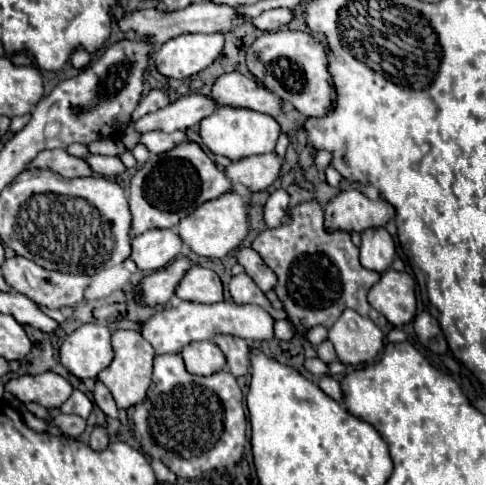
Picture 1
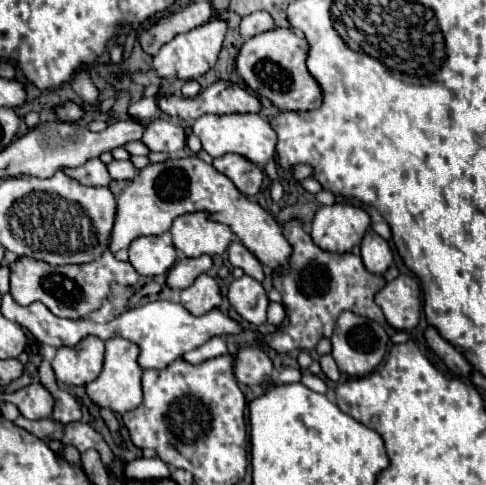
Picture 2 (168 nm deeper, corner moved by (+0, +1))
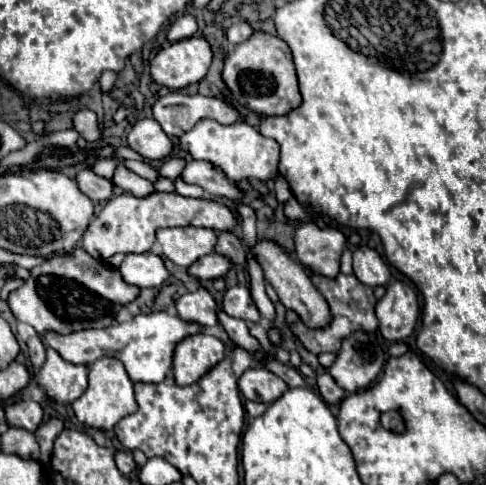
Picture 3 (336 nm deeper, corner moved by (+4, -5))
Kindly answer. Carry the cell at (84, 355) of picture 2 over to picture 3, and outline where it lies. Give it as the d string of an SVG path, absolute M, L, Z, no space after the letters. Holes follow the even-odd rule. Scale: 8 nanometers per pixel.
M46 349L46 363L38 371L36 381L50 399L72 403L88 387L88 365L68 363L56 351Z

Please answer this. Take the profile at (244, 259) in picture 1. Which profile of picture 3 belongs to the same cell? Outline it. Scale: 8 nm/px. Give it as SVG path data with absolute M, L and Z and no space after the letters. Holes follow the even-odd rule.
M220 233L218 243L216 243L216 253L228 257L232 265L236 267L246 267L246 249L238 235L234 233Z

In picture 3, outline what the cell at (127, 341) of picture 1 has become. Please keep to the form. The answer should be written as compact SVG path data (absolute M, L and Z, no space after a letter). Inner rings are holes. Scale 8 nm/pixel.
M116 357L98 359L94 365L90 365L88 383L90 385L84 391L84 395L72 403L72 409L74 409L80 423L84 423L88 427L110 431L120 419L124 419L126 415L132 415L136 411L138 403L134 399L134 383L128 377L120 359L116 359Z

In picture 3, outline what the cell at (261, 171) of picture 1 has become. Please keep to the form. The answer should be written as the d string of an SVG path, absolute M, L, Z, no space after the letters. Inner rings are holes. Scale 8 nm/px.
M190 161L182 169L182 179L192 185L200 185L212 197L226 197L230 201L242 201L244 191L230 181L222 169L208 161Z

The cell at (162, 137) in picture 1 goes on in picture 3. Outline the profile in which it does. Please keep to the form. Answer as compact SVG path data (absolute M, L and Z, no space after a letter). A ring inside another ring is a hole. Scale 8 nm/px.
M140 119L128 133L128 145L144 159L164 161L172 155L172 139L162 131L156 119Z

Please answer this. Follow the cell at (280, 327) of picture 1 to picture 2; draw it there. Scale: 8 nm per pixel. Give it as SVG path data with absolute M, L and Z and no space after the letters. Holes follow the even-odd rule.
M270 303L270 305L268 305L268 323L280 325L284 317L286 317L286 313L284 313L282 303Z

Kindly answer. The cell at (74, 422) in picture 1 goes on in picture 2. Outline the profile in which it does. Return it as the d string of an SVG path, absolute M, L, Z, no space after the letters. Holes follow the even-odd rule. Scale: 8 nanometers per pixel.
M20 415L14 423L16 423L18 427L22 427L22 429L26 429L28 433L36 435L36 437L38 437L38 439L42 439L44 443L48 443L48 441L52 441L52 439L62 439L62 435L64 435L64 425L56 423L54 419L28 421L26 417L22 417L22 415Z

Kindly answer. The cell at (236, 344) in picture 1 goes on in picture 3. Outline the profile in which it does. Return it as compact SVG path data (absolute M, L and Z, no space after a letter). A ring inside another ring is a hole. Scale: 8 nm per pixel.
M256 367L242 373L238 379L238 389L246 399L272 403L288 389L288 385L266 367Z

